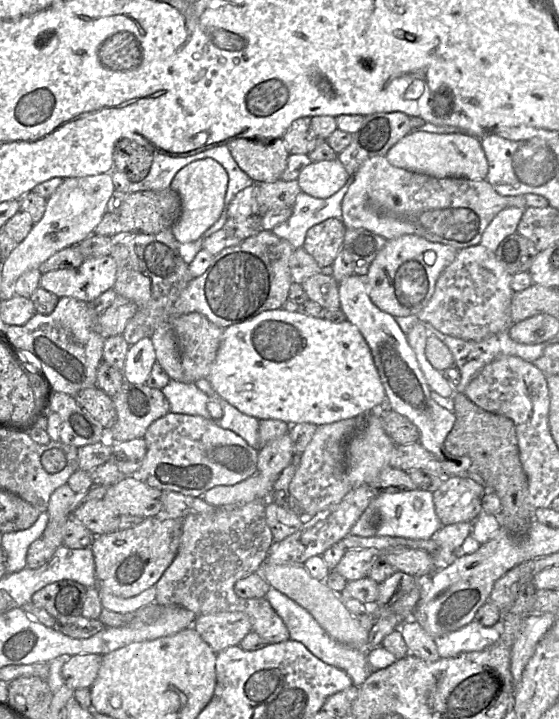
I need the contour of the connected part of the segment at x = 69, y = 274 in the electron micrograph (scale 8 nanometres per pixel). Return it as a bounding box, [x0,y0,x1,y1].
[39,255,117,302]

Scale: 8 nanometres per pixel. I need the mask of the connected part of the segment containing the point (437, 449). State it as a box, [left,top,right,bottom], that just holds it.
[338,274,474,476]

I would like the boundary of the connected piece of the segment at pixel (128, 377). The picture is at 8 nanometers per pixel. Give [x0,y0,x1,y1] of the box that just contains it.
[123,338,156,384]

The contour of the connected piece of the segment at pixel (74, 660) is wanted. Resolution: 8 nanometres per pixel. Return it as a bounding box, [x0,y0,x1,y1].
[62,653,103,690]

